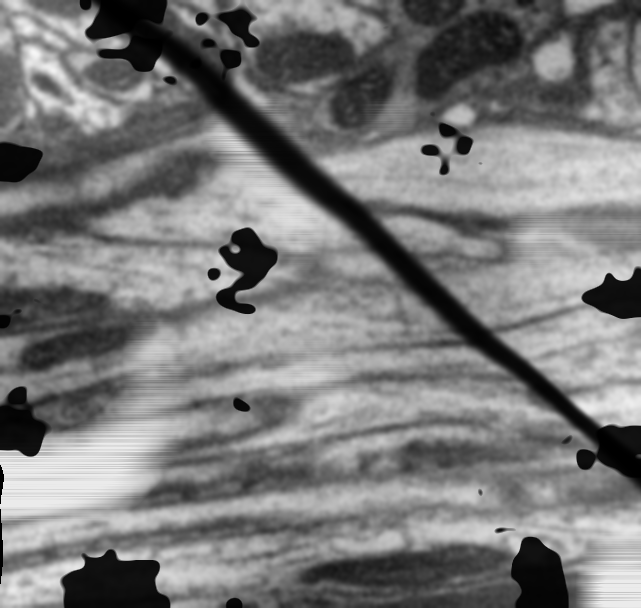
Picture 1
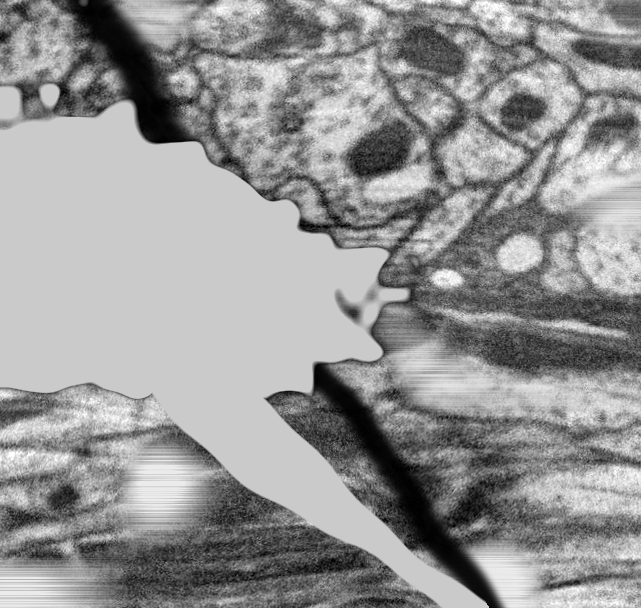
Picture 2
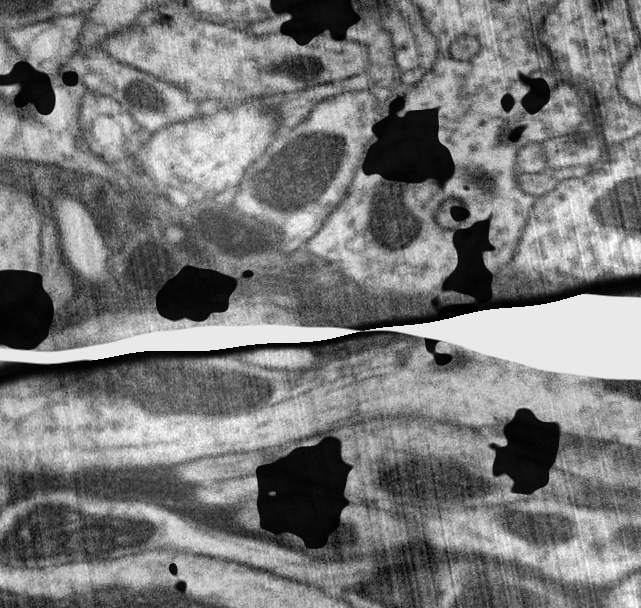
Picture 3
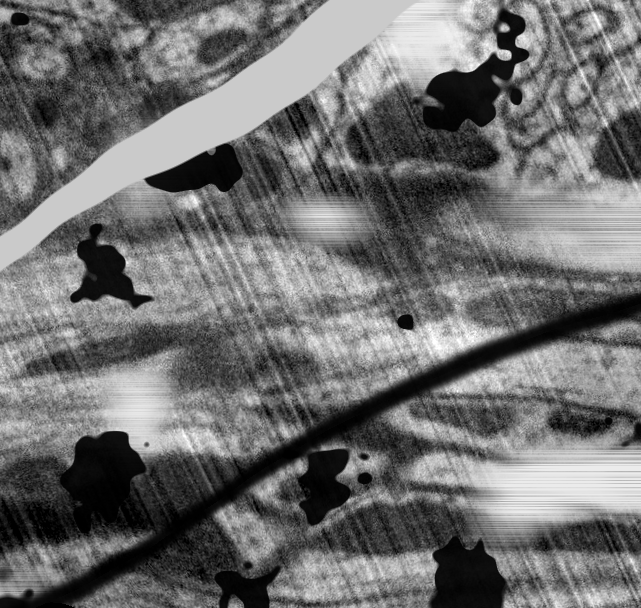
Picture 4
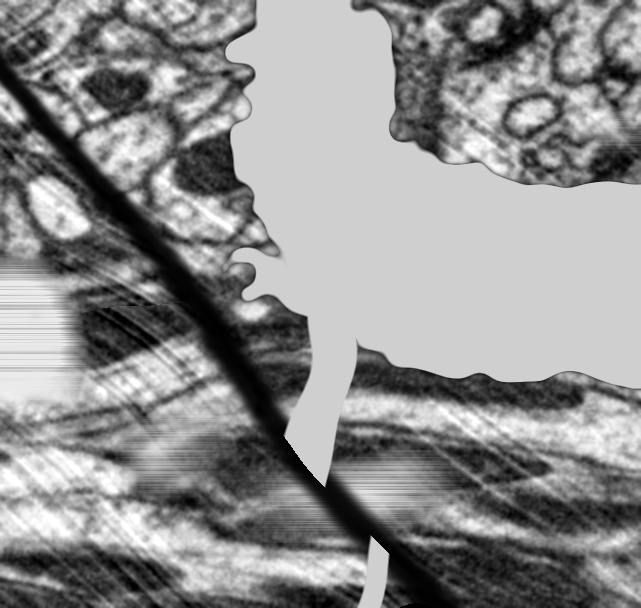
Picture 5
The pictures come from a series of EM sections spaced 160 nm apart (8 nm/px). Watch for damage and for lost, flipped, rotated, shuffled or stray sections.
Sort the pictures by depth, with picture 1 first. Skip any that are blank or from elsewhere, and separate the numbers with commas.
1, 4, 3, 5, 2

